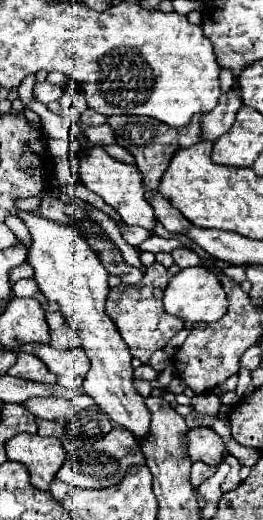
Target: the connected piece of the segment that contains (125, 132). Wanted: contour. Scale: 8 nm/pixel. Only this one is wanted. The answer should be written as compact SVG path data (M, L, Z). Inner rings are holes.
M110 116L108 124L114 130L116 144L126 148L136 158L136 166L142 170L146 180L150 180L150 178L154 180L154 188L158 188L158 182L160 182L162 174L166 172L166 168L168 168L172 156L176 154L176 150L178 148L188 148L188 146L192 146L200 140L200 124L198 122L190 122L186 128L180 128L180 130L172 130L172 128L166 128L164 124L158 124L158 134L164 136L164 138L154 138L154 120L146 118L146 116L130 116L128 122L122 120L122 116Z

